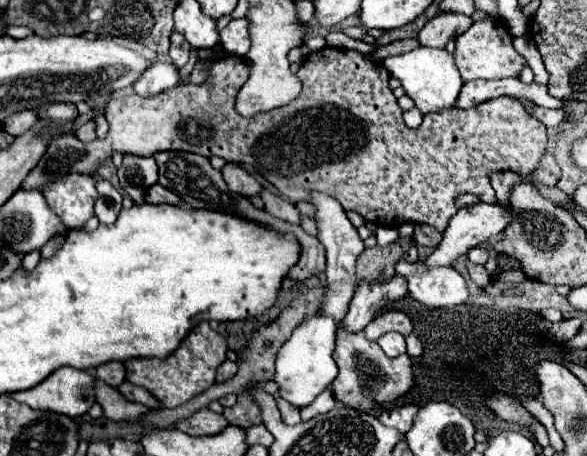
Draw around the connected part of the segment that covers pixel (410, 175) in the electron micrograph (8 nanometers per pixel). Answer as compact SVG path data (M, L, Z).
M325 46L309 56L303 58L303 64L301 68L297 70L297 78L301 80L303 88L301 88L301 94L289 102L287 106L281 106L281 108L275 108L271 112L261 112L253 118L247 118L245 122L245 116L241 116L237 110L235 110L235 96L239 92L239 88L243 86L243 82L247 82L249 78L249 66L243 58L239 56L225 56L225 58L217 58L209 64L209 70L207 70L207 80L203 84L187 84L187 86L179 86L179 88L169 88L157 96L123 96L123 98L113 98L107 106L107 112L105 112L105 118L109 122L109 134L105 140L93 140L89 144L77 140L71 132L63 134L63 136L57 136L53 140L53 144L49 144L45 156L39 160L39 164L29 172L29 176L25 178L25 182L21 184L21 188L25 190L31 190L31 188L37 188L41 190L45 184L49 182L55 182L57 178L63 178L65 174L77 170L77 172L89 172L89 174L95 174L97 166L101 160L105 158L111 158L111 154L117 150L121 154L135 154L135 156L153 156L157 152L165 152L165 150L185 150L185 152L195 152L195 154L201 154L201 156L221 156L225 158L227 162L237 162L237 164L249 164L253 166L259 174L263 174L283 196L287 196L291 202L311 202L311 192L323 192L327 196L333 196L335 200L341 202L341 206L345 210L355 210L359 212L367 222L373 222L377 226L387 226L389 224L395 224L399 226L401 222L415 222L415 224L431 224L435 226L439 232L443 232L447 228L447 222L453 218L453 214L457 212L455 208L455 198L459 194L475 194L481 202L497 202L495 198L495 190L491 188L489 184L489 176L493 172L499 172L499 170L513 170L513 172L519 172L519 174L525 174L525 172L533 172L539 164L539 158L543 156L543 148L547 146L547 132L545 132L545 126L535 120L533 116L529 116L525 112L525 108L521 106L521 102L517 98L509 98L509 96L501 96L501 98L493 98L493 100L487 100L485 104L479 104L477 108L469 108L469 110L461 110L461 108L449 108L449 110L441 110L441 112L435 112L435 114L424 115L422 124L414 129L407 128L405 122L403 122L403 112L397 104L397 98L393 96L391 88L389 88L389 72L383 68L383 64L373 64L371 60L367 60L363 54L359 54L357 50L347 50L347 48L333 48L333 46Z

